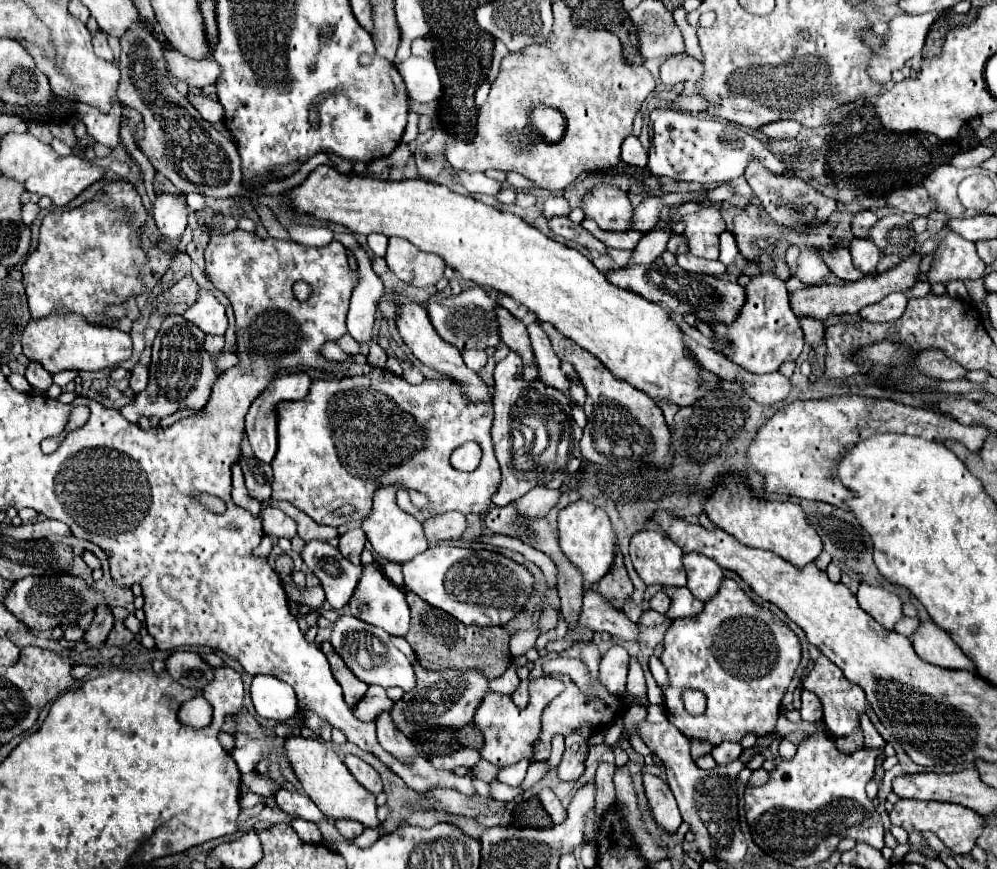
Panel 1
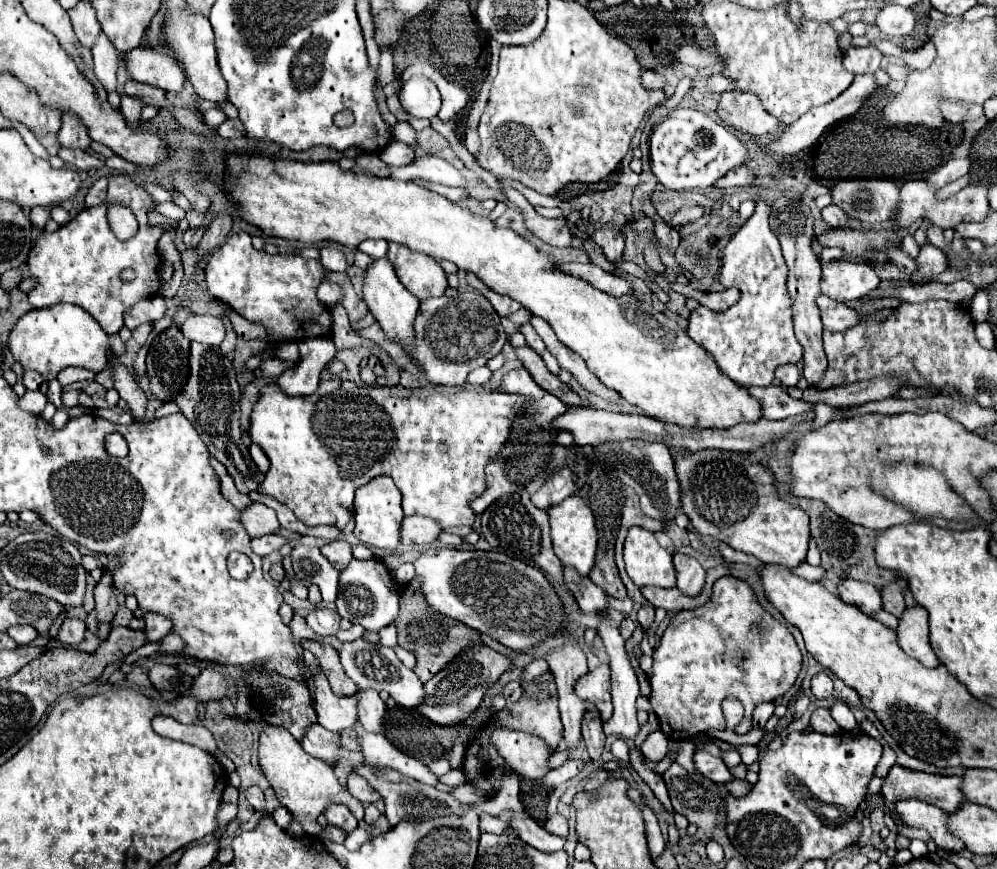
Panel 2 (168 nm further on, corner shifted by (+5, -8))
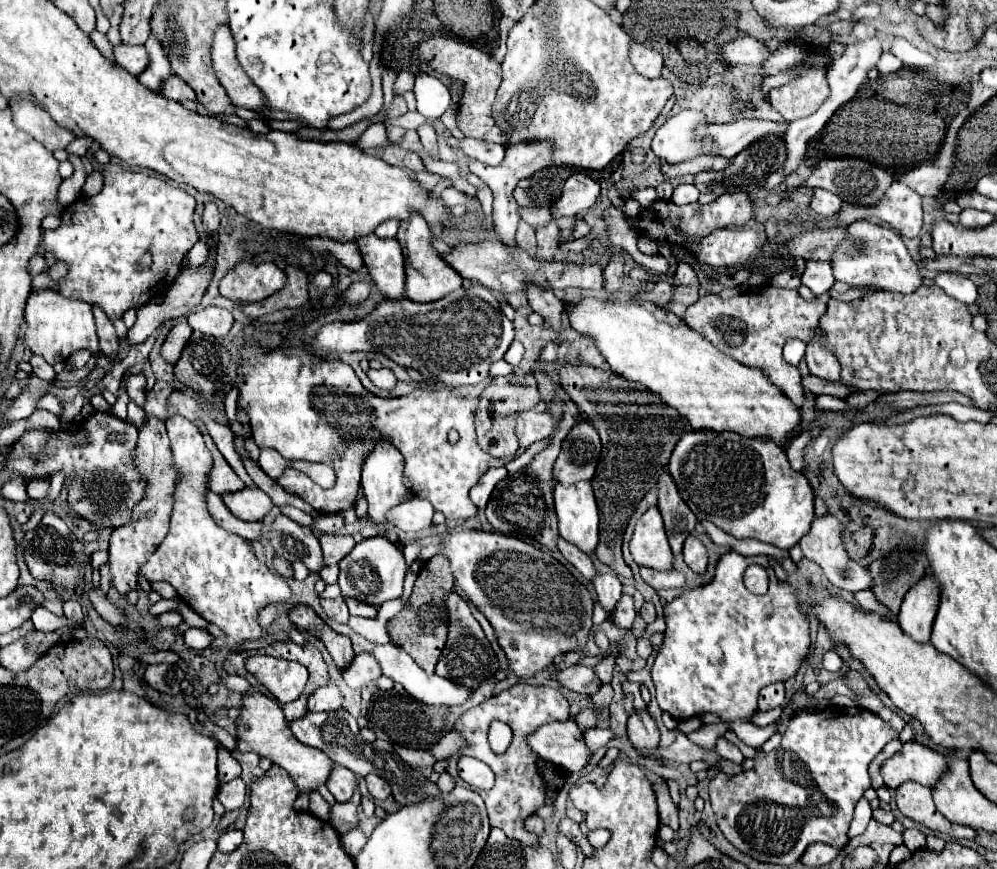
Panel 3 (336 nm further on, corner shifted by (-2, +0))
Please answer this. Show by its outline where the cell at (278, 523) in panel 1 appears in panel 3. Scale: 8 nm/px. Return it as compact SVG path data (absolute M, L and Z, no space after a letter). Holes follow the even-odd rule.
M243 489L223 497L227 509L241 521L261 521L273 509L273 501L261 489Z

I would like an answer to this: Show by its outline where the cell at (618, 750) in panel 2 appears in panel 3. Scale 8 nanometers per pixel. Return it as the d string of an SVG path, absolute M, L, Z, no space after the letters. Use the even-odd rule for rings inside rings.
M573 665L563 671L557 671L553 679L557 679L559 685L581 695L593 695L601 687L601 679L595 675L595 671L583 665Z

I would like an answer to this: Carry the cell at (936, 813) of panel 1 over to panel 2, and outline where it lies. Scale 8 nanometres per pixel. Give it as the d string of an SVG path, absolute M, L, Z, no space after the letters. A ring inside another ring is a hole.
M904 799L904 801L898 801L894 809L908 827L918 827L928 831L934 843L938 845L938 849L952 851L952 853L960 853L966 849L966 845L948 831L946 827L948 813L942 811L940 807L928 805L920 799Z

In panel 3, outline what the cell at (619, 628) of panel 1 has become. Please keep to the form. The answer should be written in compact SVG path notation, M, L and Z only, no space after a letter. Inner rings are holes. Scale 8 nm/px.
M559 537L559 551L563 553L563 557L587 579L587 581L593 581L595 579L595 575L597 575L597 571L595 571L595 565L593 565L593 561L591 561L591 557L589 555L585 555L581 549L577 549L575 545L571 545L571 543L567 543L567 541L563 541L561 537Z

